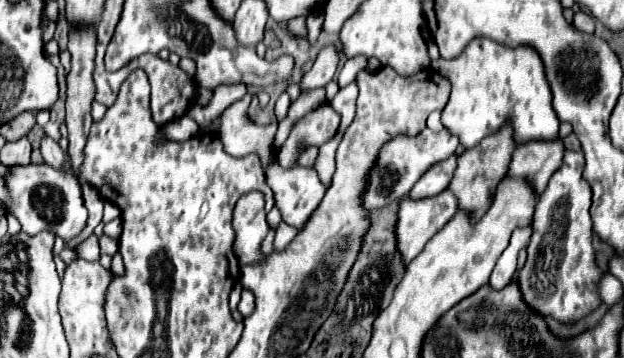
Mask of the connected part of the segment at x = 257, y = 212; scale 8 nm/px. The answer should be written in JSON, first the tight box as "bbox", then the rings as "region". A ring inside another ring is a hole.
{"bbox":[233,191,269,265],"region":[[[251,191],[245,193],[235,205],[235,213],[233,213],[233,229],[235,229],[235,255],[239,259],[241,265],[245,263],[255,263],[259,259],[263,259],[261,255],[261,241],[265,239],[269,225],[266,221],[266,212],[264,209],[264,198],[259,191]]]}

